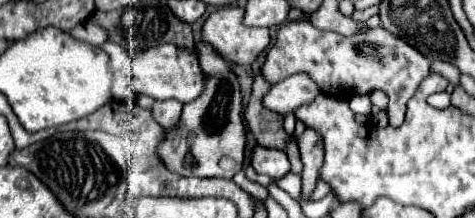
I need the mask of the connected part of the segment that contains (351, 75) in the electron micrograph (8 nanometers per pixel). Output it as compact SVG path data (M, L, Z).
M293 21L279 29L277 41L267 53L263 77L267 83L275 85L289 75L307 73L321 87L323 93L345 97L383 89L389 95L389 125L399 127L405 119L407 101L415 93L417 85L431 73L429 63L431 61L423 57L417 49L413 49L401 37L389 33L383 27L369 29L361 35L345 37L333 31L321 31L309 21Z

